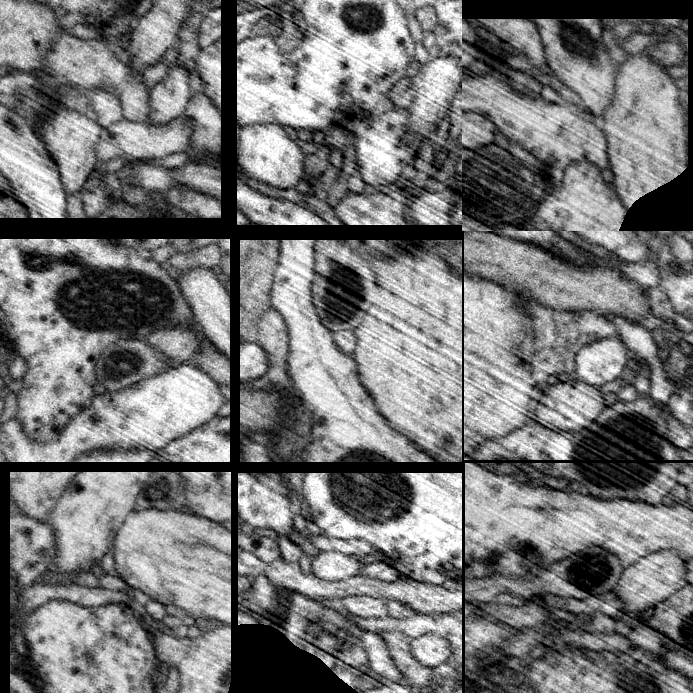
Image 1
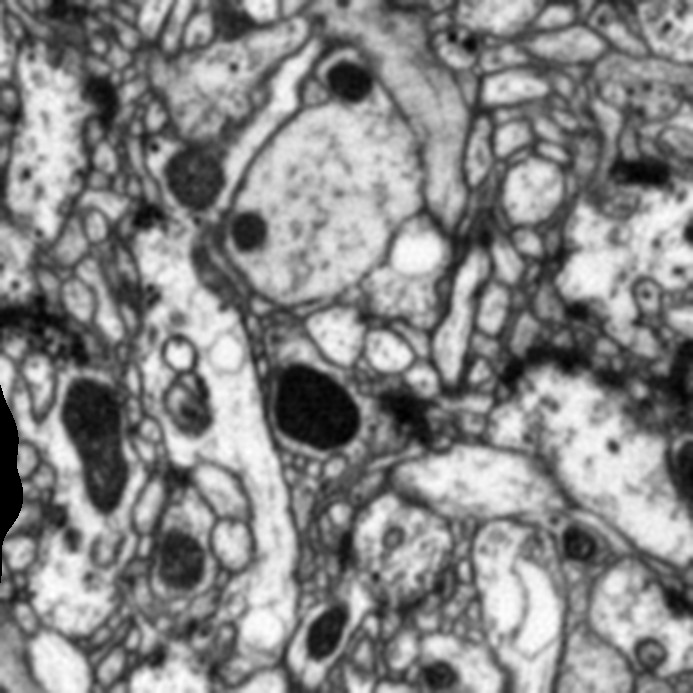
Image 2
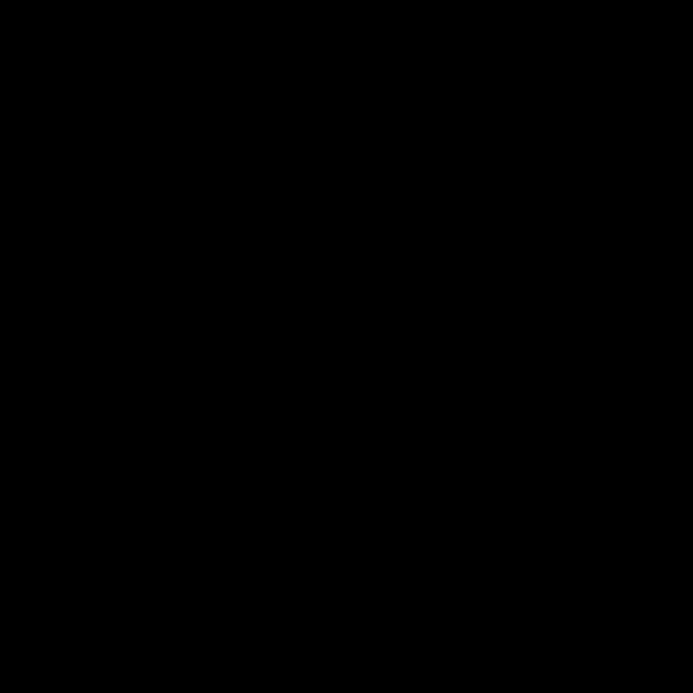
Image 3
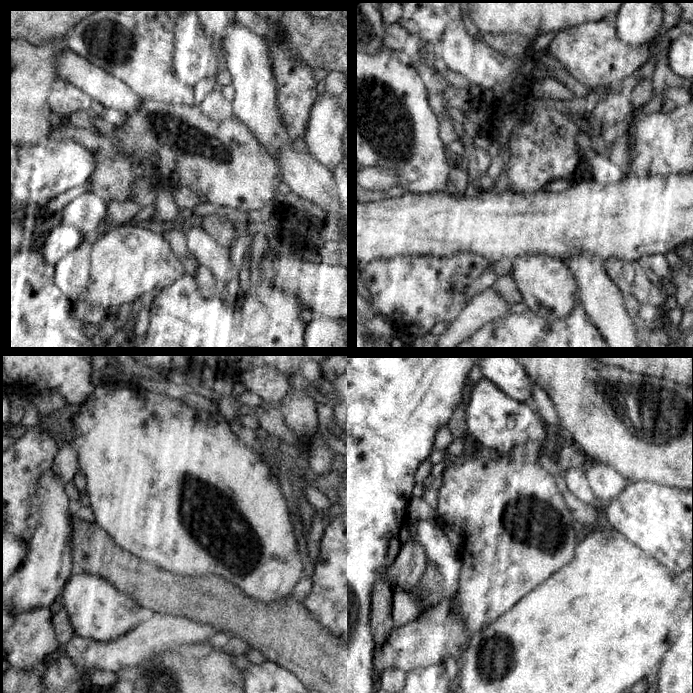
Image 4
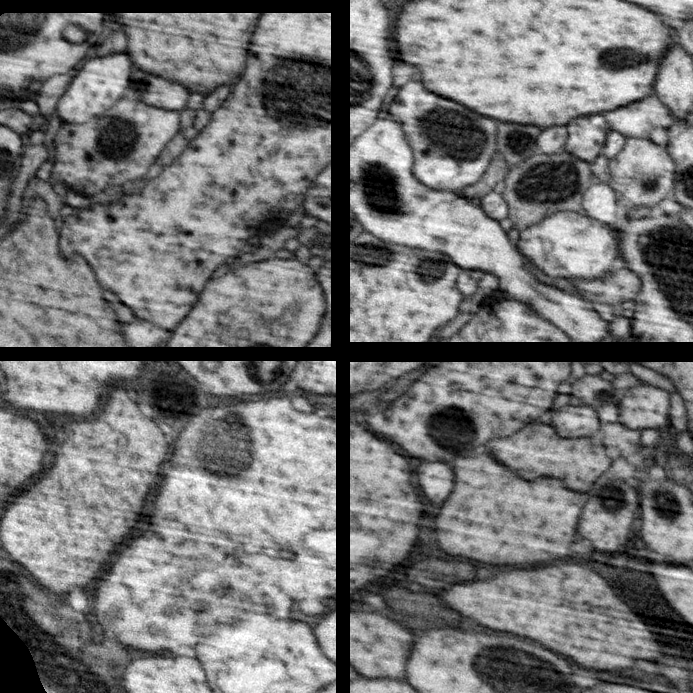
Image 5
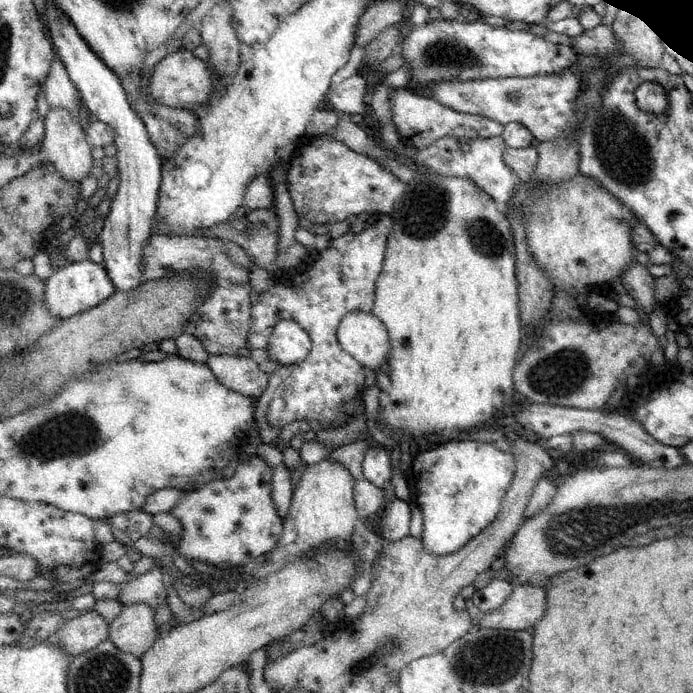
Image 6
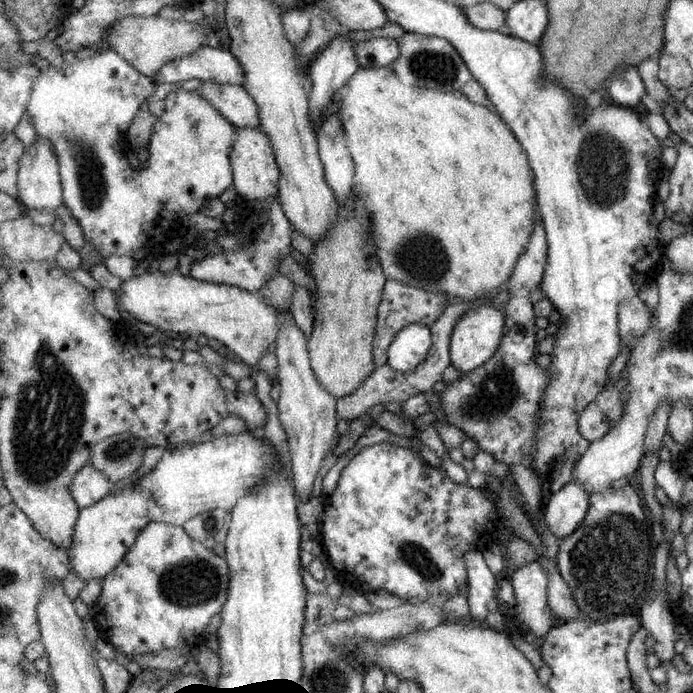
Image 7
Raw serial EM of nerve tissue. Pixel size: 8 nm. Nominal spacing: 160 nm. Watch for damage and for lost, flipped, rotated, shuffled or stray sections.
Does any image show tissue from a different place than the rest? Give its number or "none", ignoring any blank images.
5

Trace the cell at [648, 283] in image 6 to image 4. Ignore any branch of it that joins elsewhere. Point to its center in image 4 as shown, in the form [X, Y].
[406, 572]

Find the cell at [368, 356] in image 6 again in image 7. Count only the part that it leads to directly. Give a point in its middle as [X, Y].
[474, 339]

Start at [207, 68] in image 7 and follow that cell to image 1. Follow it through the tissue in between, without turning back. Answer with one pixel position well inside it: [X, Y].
[171, 96]

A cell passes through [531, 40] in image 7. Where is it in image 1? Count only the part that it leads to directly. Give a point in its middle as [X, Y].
[248, 361]

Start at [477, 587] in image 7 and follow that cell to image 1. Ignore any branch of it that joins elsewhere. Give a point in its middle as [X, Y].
[522, 34]

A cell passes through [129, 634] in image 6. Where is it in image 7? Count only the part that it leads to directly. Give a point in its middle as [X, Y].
[20, 240]

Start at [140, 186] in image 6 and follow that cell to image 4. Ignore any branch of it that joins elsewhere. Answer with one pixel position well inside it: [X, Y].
[36, 585]

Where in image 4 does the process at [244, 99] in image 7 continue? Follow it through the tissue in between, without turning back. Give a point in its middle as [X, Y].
[87, 212]

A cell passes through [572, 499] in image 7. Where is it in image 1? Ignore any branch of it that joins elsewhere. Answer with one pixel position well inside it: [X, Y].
[469, 130]

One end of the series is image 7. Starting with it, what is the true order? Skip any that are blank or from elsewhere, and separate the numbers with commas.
7, 1, 2, 4, 6

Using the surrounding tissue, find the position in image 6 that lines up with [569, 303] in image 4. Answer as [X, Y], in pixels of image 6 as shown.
[176, 85]

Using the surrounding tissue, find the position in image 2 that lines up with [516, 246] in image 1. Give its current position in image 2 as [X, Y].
[466, 233]

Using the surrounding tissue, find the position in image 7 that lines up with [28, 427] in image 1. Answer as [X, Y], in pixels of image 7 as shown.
[201, 390]

